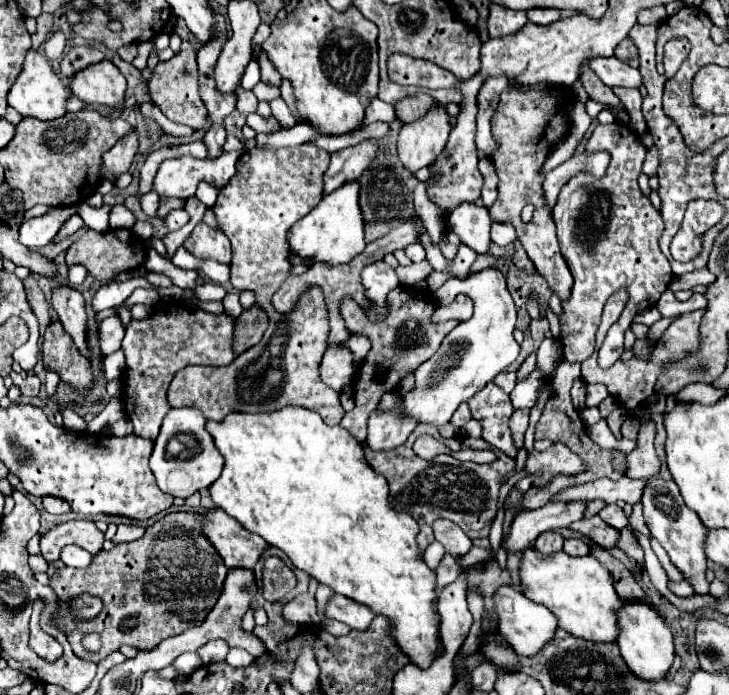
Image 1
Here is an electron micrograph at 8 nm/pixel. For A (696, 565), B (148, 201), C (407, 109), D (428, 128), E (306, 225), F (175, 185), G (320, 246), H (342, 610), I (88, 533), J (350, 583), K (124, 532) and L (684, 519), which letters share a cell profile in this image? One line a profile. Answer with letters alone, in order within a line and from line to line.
A L
B
C
D
E G
F
H
I
J
K

